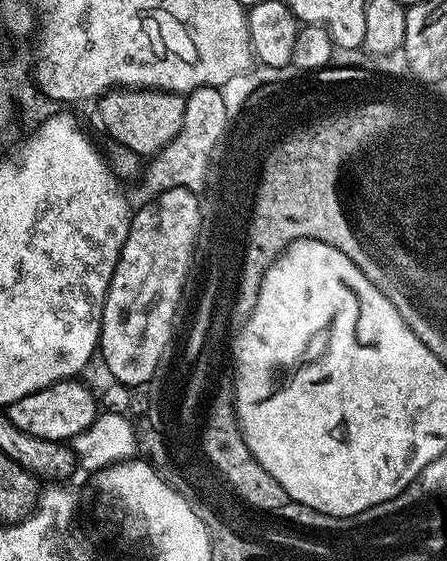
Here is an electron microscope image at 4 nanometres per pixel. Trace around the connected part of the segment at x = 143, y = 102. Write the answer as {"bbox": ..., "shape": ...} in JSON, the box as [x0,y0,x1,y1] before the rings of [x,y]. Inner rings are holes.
{"bbox":[98,88,186,156],"shape":[[[116,88],[98,99],[99,118],[103,126],[135,156],[154,156],[172,142],[181,132],[185,120],[186,97],[170,94],[168,90],[132,90]]]}

